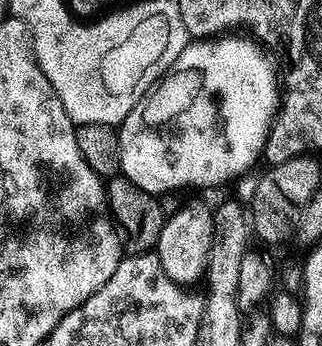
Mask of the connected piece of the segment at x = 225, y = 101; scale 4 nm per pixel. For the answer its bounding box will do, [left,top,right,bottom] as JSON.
[118,37,280,197]

